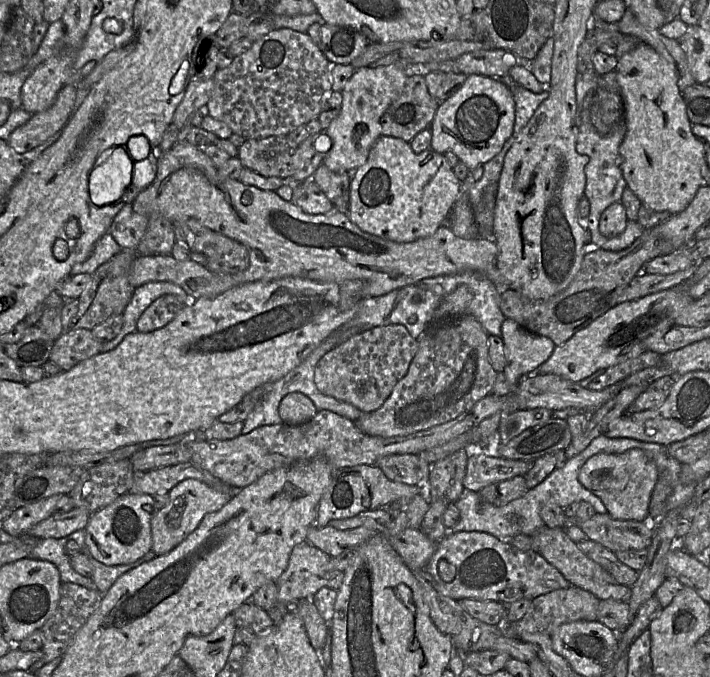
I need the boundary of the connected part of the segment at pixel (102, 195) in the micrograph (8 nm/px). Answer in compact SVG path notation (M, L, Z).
M125 146L113 148L89 175L89 195L97 206L121 199L132 183L134 160Z

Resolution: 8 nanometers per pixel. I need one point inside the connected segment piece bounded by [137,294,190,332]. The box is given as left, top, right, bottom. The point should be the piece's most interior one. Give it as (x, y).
(163, 310)

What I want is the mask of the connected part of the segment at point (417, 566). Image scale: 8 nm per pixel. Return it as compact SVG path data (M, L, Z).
M409 527L389 540L411 571L425 569L437 547L420 529Z

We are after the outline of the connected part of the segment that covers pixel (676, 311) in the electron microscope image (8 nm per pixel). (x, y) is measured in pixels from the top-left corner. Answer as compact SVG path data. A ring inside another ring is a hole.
M685 284L618 304L579 330L564 344L556 346L549 359L537 371L579 383L595 371L607 369L641 352L642 342L646 338L672 327L674 320L693 301Z

